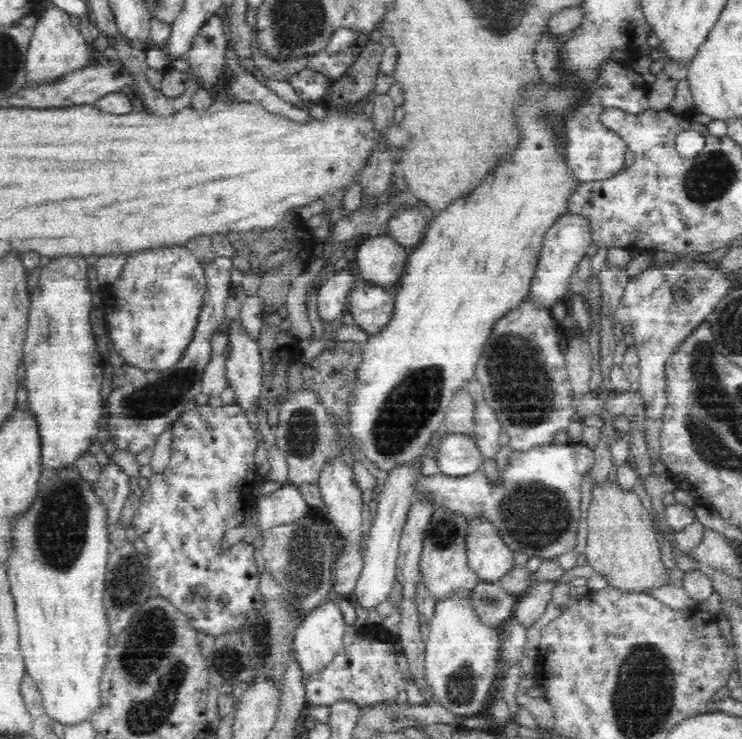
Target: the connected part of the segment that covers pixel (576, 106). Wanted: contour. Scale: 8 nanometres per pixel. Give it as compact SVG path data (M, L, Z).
M544 27L538 35L532 51L532 64L543 84L556 94L569 92L567 103L561 108L561 116L567 131L567 152L565 161L568 170L579 183L606 181L615 178L628 167L626 152L628 144L599 119L600 111L609 106L620 107L626 112L640 112L647 107L644 96L644 80L638 72L634 76L616 76L624 72L618 64L618 55L602 57L595 62L587 75L574 65L568 65L566 50L566 33L562 36L554 33L550 27Z

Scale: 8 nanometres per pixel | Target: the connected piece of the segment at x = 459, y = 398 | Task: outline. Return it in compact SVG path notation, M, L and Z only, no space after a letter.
M466 390L458 392L452 407L448 411L445 421L444 433L456 433L468 436L470 440L474 440L476 436L476 408L470 394Z

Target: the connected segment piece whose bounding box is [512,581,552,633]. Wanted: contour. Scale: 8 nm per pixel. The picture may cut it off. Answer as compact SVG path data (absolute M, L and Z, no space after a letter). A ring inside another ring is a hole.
M539 582L533 586L534 596L530 596L530 598L526 598L526 600L521 600L516 605L516 612L512 617L514 618L514 622L518 624L518 627L520 627L524 633L528 632L545 612L552 582ZM535 585L537 585L537 587L535 587Z

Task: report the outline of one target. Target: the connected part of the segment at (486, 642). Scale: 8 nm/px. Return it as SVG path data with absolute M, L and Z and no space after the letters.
M462 590L454 597L436 604L434 618L430 622L430 634L425 642L424 669L428 687L432 691L432 695L436 696L437 704L455 716L457 720L472 718L480 712L480 707L488 696L487 692L497 676L496 662L500 646L500 633L488 631L482 627L480 621L476 619L476 614L472 614L470 607L465 604L463 593L466 591Z

